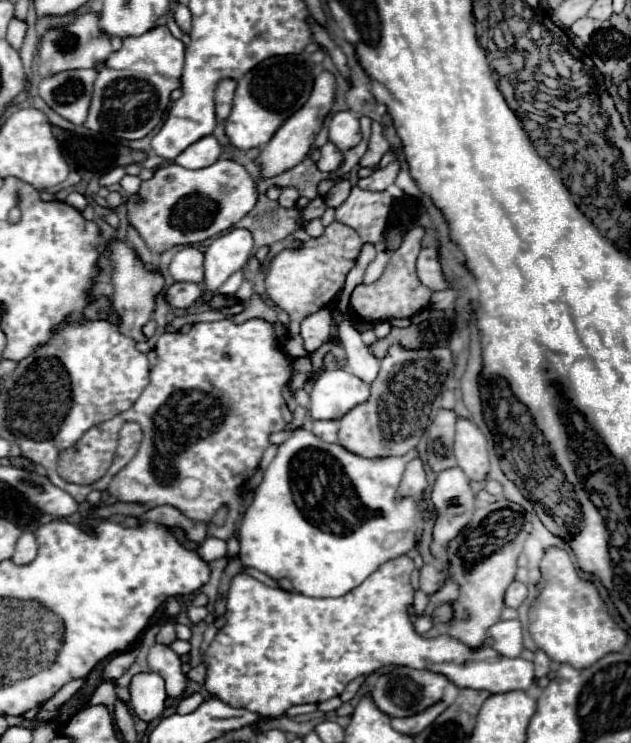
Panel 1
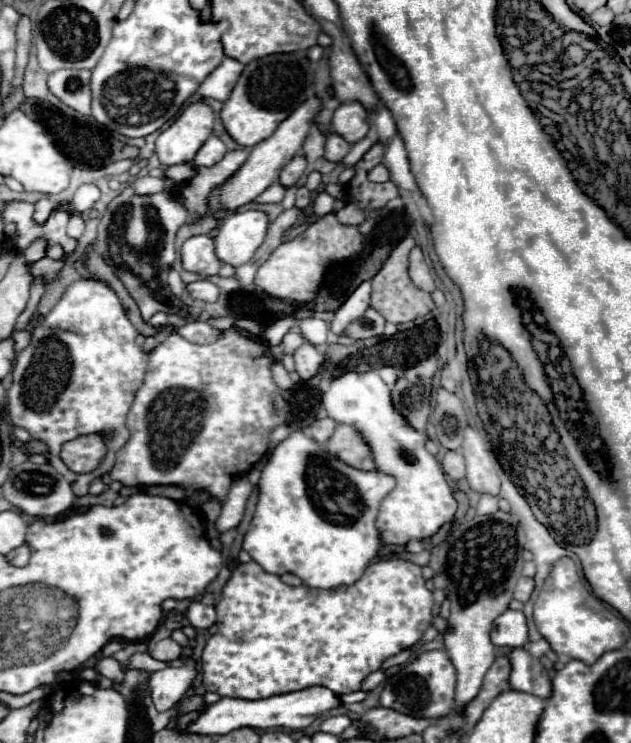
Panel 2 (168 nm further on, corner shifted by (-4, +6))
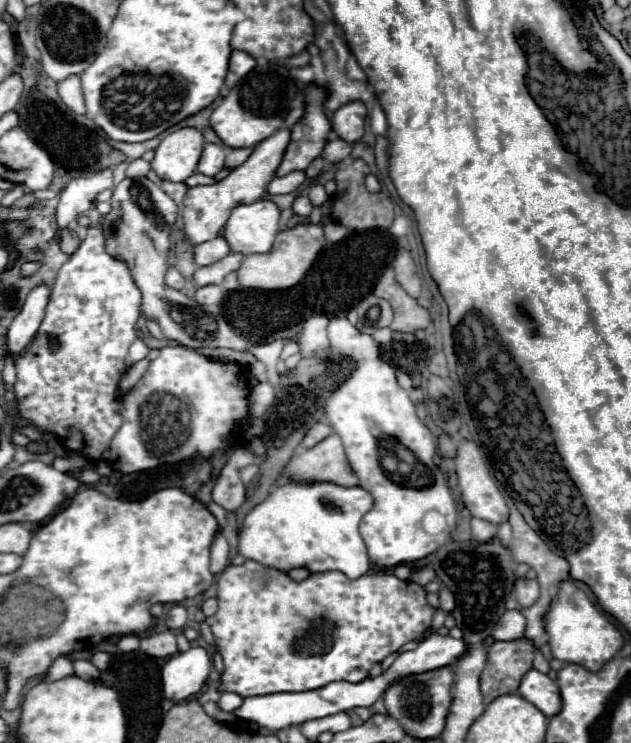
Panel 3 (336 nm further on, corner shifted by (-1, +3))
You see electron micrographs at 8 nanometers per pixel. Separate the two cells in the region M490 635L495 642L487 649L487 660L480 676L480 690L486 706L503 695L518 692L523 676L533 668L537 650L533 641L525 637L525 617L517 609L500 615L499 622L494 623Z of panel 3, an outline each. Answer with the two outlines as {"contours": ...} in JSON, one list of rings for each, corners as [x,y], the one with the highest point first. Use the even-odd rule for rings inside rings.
{"contours":[[[[505,611],[500,615],[499,622],[494,623],[491,634],[497,641],[513,641],[525,636],[525,617],[521,611]]],[[[527,637],[497,641],[488,647],[487,660],[480,676],[484,705],[503,695],[518,692],[519,684],[533,668],[536,647]]]]}

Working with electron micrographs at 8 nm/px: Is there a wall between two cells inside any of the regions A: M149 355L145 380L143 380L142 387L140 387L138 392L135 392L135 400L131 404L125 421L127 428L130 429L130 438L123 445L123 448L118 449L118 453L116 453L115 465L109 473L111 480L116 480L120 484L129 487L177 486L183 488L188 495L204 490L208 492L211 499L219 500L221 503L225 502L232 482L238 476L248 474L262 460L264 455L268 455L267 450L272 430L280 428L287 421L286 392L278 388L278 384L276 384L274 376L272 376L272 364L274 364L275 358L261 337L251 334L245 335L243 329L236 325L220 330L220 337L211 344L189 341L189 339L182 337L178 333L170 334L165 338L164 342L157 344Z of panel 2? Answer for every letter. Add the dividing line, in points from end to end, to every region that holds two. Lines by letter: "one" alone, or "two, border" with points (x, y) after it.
A: one

